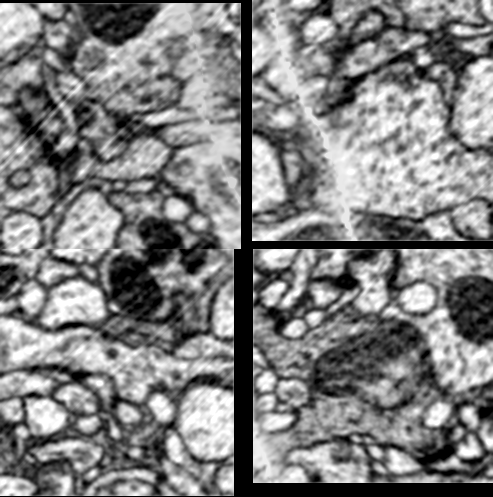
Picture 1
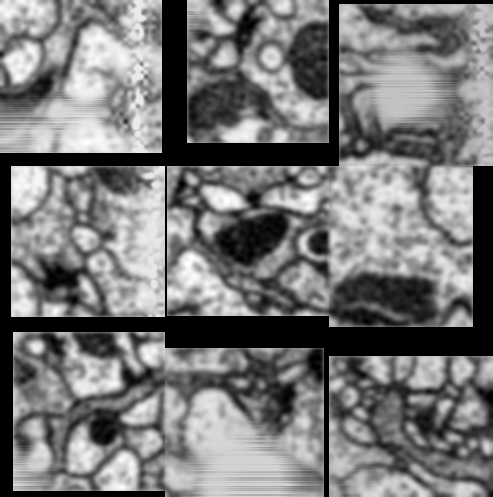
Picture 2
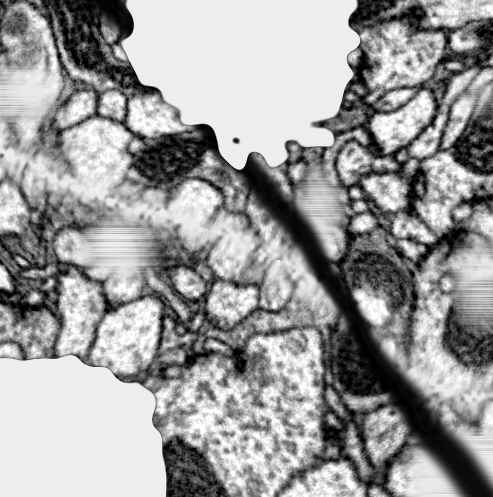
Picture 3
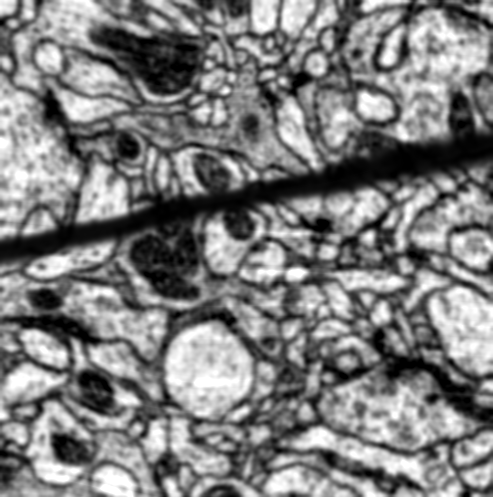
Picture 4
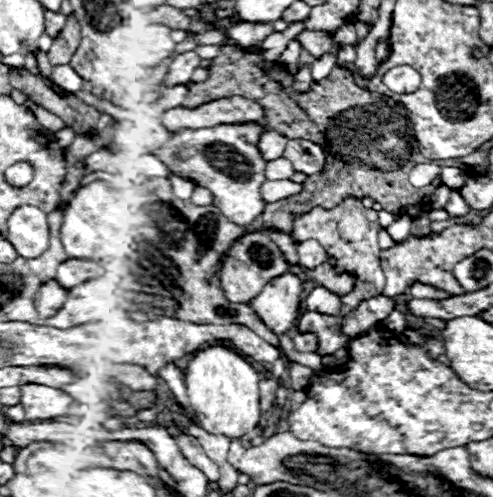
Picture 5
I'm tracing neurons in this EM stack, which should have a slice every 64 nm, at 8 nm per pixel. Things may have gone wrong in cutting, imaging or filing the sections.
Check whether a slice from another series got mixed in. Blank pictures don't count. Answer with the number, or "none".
none

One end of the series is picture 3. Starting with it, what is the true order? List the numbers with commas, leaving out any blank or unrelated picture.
3, 2, 1, 5, 4

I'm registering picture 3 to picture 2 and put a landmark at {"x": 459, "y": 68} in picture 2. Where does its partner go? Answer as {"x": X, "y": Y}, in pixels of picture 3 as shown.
{"x": 83, "y": 226}

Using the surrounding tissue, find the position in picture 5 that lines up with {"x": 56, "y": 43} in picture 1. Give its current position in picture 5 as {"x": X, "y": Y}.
{"x": 57, "y": 40}

